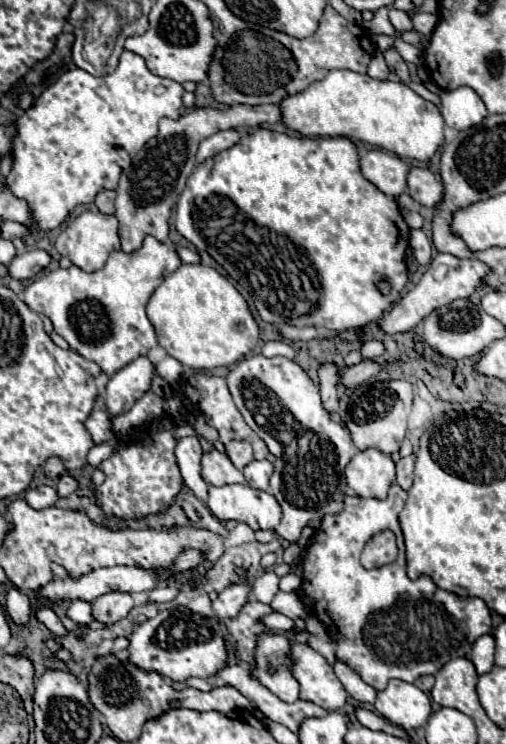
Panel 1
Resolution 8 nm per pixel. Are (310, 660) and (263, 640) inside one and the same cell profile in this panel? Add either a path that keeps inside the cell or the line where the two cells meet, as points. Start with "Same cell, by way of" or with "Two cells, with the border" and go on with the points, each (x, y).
Two cells, with the border (297, 642), (292, 645), (292, 653), (294, 659), (296, 659), (293, 674), (300, 686), (300, 699)

